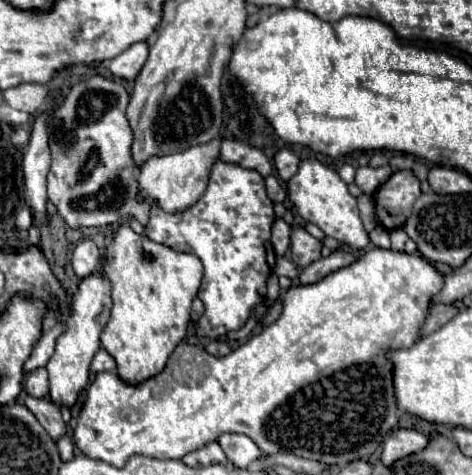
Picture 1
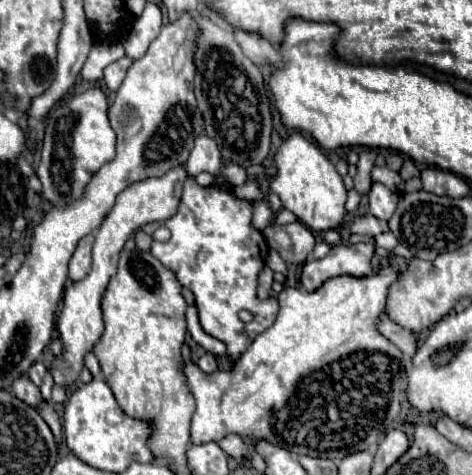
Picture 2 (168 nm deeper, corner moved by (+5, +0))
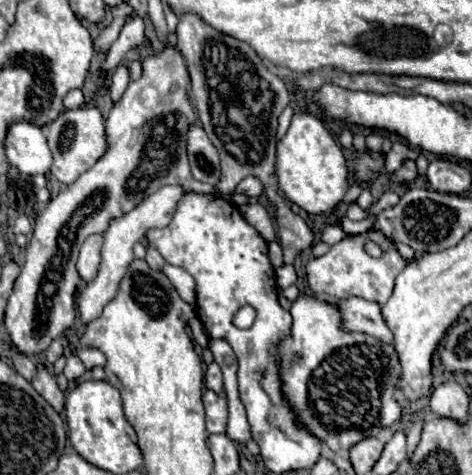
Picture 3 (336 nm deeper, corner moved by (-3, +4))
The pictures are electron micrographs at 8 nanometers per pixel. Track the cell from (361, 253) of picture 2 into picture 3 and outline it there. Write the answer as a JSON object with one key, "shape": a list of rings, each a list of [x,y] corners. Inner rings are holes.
{"shape":[[[368,231],[364,235],[354,235],[354,237],[342,239],[340,243],[332,245],[326,255],[310,259],[306,265],[306,275],[308,275],[310,289],[316,295],[322,295],[326,299],[360,297],[360,299],[368,299],[368,301],[376,301],[376,303],[384,305],[388,301],[388,297],[392,295],[394,279],[404,269],[404,265],[406,265],[404,259],[392,247],[392,241],[388,237],[384,237],[380,231]],[[366,241],[378,243],[384,249],[384,253],[378,259],[370,257],[364,251]]]}

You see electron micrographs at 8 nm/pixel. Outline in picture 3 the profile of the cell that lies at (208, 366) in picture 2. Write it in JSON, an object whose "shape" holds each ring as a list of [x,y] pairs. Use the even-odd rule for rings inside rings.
{"shape":[[[210,363],[208,369],[206,369],[206,387],[216,391],[218,395],[224,395],[224,389],[222,389],[222,371],[218,367],[218,363]]]}

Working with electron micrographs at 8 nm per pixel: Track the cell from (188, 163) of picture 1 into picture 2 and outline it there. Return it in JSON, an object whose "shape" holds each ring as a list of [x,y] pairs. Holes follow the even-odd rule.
{"shape":[[[184,167],[172,169],[172,173],[166,173],[164,177],[138,181],[136,185],[130,185],[128,189],[124,189],[124,193],[120,193],[120,197],[116,197],[116,205],[106,215],[106,219],[102,221],[102,225],[96,233],[96,241],[92,247],[92,269],[90,269],[90,273],[82,281],[70,283],[64,291],[64,307],[60,311],[58,325],[56,325],[60,339],[64,341],[64,353],[58,355],[56,361],[52,363],[52,375],[54,375],[54,381],[58,385],[70,387],[78,379],[78,373],[84,365],[84,355],[88,351],[92,351],[94,343],[100,339],[100,335],[104,331],[100,299],[102,299],[102,293],[106,291],[110,277],[116,275],[116,265],[118,265],[120,251],[124,249],[124,243],[142,225],[162,223],[162,221],[170,219],[172,213],[176,213],[176,209],[180,205],[182,185],[186,179],[188,179],[188,175],[184,173]]]}

